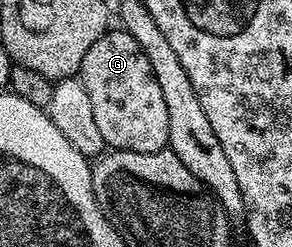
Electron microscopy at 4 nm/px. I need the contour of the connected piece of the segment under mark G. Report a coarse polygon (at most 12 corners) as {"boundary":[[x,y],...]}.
{"boundary":[[107,30],[78,77],[106,147],[168,147],[167,104],[133,36]]}

